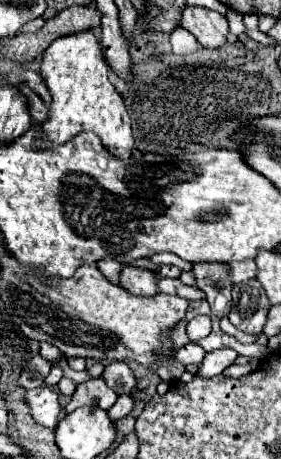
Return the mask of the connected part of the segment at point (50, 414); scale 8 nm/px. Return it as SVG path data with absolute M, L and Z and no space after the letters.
M40 386L34 390L28 390L24 396L32 418L42 424L42 426L56 426L58 424L58 416L62 412L60 408L60 400L58 394L48 388L48 386Z

